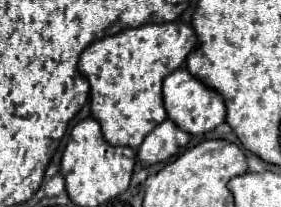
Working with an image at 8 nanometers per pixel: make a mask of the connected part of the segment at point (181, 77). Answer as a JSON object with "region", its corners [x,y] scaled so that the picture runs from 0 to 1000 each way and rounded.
{"region":[[[637,329],[609,348],[580,386],[580,502],[594,531],[594,560],[665,647],[730,647],[772,618],[786,589],[801,589],[801,502],[786,464],[765,435],[744,435],[715,386],[687,377],[658,329]]]}

